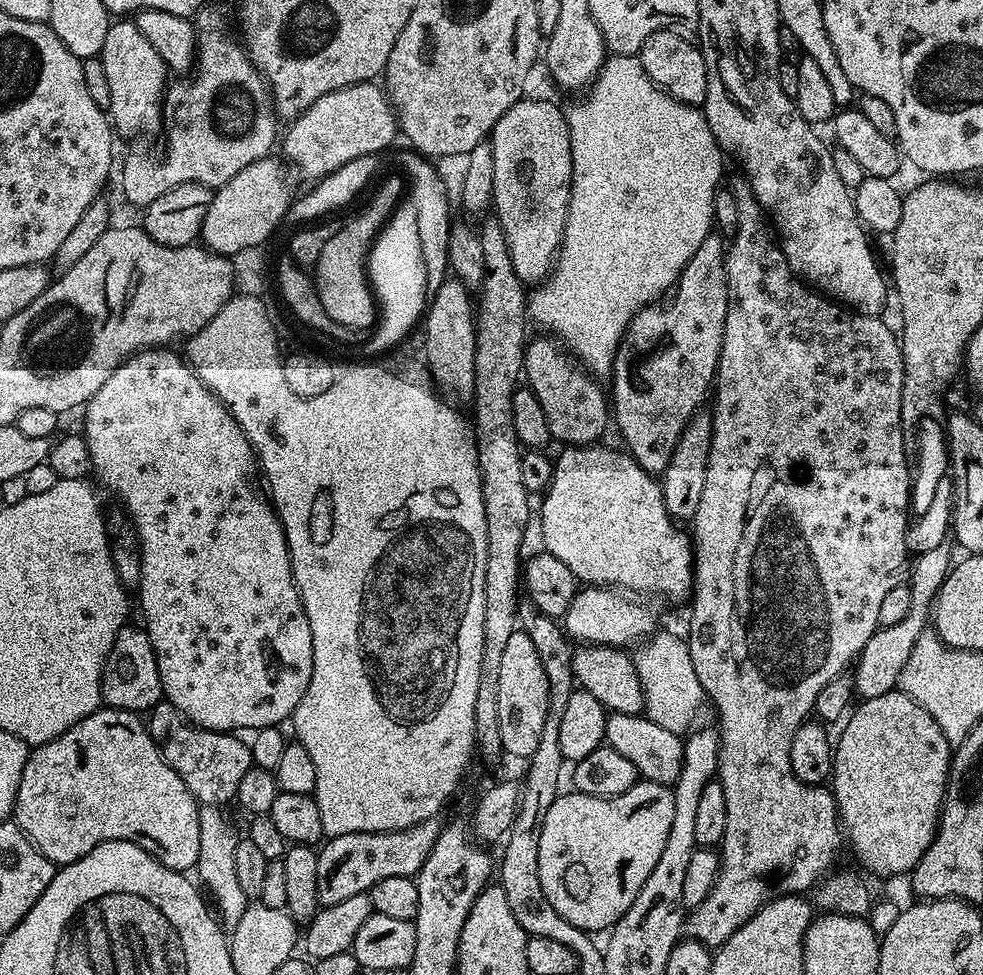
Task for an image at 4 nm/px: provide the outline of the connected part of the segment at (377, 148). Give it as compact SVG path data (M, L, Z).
M375 83L352 84L349 88L339 88L337 92L326 94L318 98L304 113L295 117L288 128L288 133L283 133L284 152L287 163L293 169L297 168L304 176L309 176L310 181L316 182L321 177L328 176L334 170L346 166L354 158L362 158L364 155L383 153L383 148L398 136L398 121L392 107L391 99L386 95L383 87L375 88Z

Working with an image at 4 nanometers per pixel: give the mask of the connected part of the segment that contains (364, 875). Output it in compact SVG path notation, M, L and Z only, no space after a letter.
M431 816L397 832L355 832L325 839L316 854L321 905L334 906L334 902L368 892L375 884L382 882L382 878L415 877L426 862L430 850L434 850L434 842L438 842L441 827L441 817Z

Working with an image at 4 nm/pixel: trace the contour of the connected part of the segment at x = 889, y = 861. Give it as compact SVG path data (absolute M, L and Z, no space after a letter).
M899 690L878 694L878 698L860 700L851 709L850 715L843 721L843 724L844 729L840 732L840 740L838 736L834 744L830 777L830 791L836 800L836 810L840 813L843 835L846 837L847 843L848 840L852 843L852 852L856 855L857 862L866 871L873 872L876 876L900 876L903 872L904 875L911 873L922 858L922 854L926 854L926 850L932 845L932 840L936 836L936 826L940 822L940 808L944 805L944 788L948 784L948 766L950 763L948 739L942 734L938 722L934 722L934 718L930 718L930 714L926 714L926 710L922 710L922 706L915 704L905 692Z

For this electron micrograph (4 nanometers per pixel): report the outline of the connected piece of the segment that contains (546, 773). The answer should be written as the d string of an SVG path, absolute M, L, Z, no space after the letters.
M549 705L546 710L545 726L542 726L541 741L534 750L534 754L528 758L528 770L525 780L522 780L521 797L519 810L516 812L515 821L512 823L512 830L508 833L505 842L506 852L504 860L498 864L498 882L503 886L506 893L506 900L513 911L514 918L518 921L528 936L551 938L555 941L562 942L563 945L574 948L574 942L578 940L580 928L574 927L572 923L566 922L564 918L552 906L549 899L546 898L545 891L542 890L541 879L538 877L538 845L541 838L542 822L545 821L547 810L556 800L559 793L558 784L560 782L560 774L562 766L564 766L564 755L561 752L561 746L558 743L558 734L552 731L553 724L562 722L564 706Z

